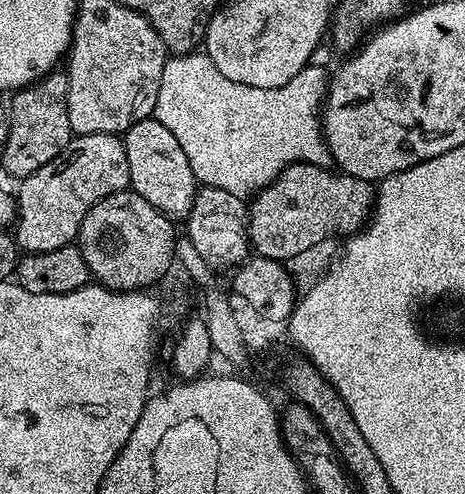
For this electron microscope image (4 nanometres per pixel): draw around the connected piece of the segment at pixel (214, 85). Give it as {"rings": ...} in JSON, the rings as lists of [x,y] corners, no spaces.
{"rings":[[[204,52],[177,54],[166,59],[153,118],[163,123],[178,139],[200,185],[247,198],[266,188],[292,164],[318,164],[321,168],[329,168],[333,164],[333,155],[325,145],[325,133],[321,130],[319,111],[329,90],[329,78],[328,71],[324,72],[317,62],[311,62],[299,70],[287,86],[246,86],[224,78],[223,72]]]}

